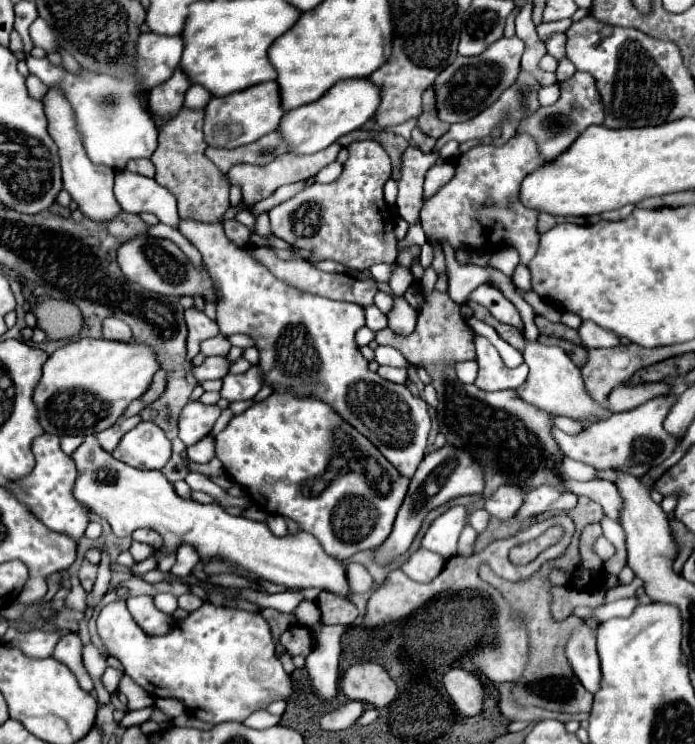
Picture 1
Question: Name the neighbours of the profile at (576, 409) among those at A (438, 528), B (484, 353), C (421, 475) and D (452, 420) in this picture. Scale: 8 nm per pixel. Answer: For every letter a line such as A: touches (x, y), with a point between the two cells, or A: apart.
A: apart
B: touches (527, 374)
C: apart
D: touches (534, 404)

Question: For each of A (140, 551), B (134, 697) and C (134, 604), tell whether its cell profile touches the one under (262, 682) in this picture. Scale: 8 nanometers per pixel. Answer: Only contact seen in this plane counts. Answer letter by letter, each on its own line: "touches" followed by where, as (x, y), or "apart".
A: apart
B: touches (140, 686)
C: touches (140, 626)

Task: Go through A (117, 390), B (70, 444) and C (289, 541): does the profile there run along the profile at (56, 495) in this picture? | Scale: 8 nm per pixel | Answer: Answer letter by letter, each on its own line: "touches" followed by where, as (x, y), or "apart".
A: touches (52, 434)
B: touches (61, 448)
C: touches (73, 487)

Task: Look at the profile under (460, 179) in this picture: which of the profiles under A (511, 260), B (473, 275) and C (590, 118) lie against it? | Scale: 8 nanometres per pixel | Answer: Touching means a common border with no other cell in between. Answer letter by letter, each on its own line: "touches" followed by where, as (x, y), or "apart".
A: touches (518, 253)
B: touches (449, 244)
C: touches (535, 144)

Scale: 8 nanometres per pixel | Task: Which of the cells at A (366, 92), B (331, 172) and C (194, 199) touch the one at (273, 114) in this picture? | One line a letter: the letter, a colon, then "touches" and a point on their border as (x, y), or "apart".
A: touches (280, 121)
B: apart
C: touches (202, 128)

